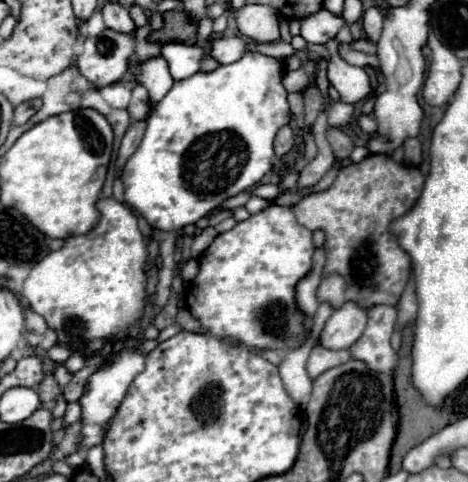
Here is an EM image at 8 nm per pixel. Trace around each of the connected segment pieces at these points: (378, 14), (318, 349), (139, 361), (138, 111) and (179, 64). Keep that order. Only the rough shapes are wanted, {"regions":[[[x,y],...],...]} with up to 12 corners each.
{"regions":[[[372,6],[362,16],[362,26],[372,42],[382,32],[382,10]],[[314,346],[308,358],[310,378],[346,364],[350,350]],[[124,350],[88,380],[84,450],[102,442],[144,356]],[[136,84],[128,104],[134,120],[144,120],[150,112],[148,92]],[[166,42],[160,50],[174,80],[200,70],[200,46]]]}

